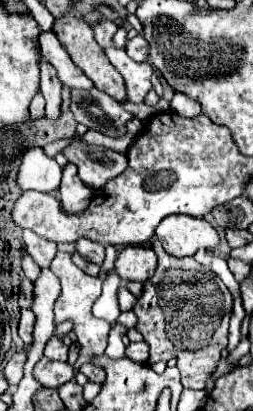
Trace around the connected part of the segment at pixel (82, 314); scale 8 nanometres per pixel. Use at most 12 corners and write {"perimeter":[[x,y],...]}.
{"perimeter":[[59,251],[55,321],[71,319],[81,345],[73,369],[105,353],[111,325],[91,313],[103,281]]}

